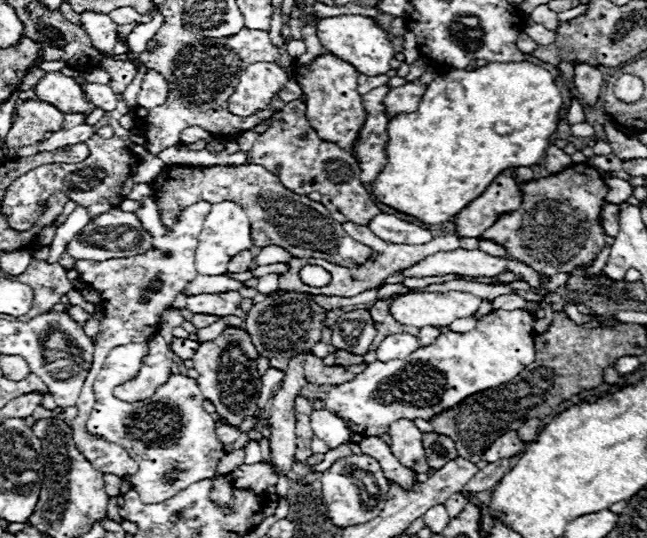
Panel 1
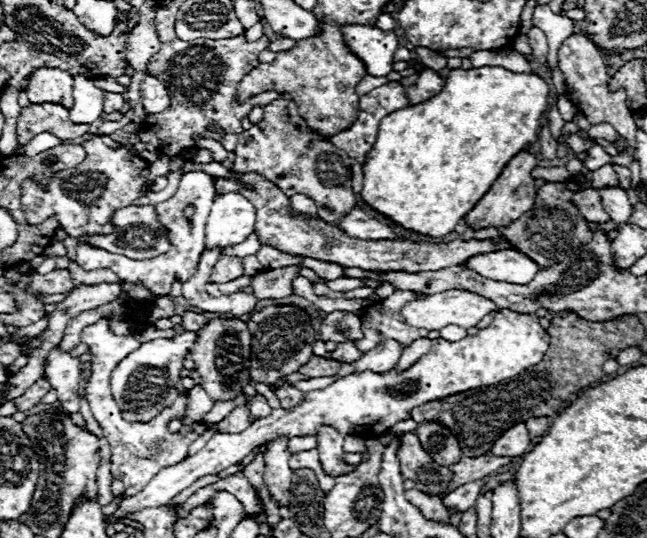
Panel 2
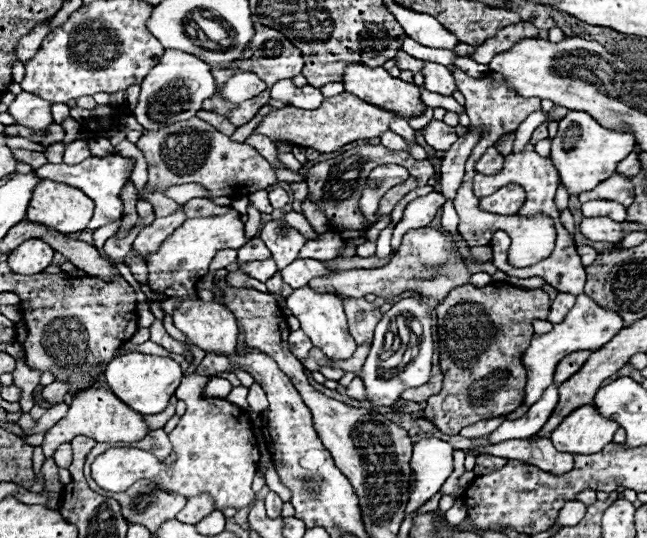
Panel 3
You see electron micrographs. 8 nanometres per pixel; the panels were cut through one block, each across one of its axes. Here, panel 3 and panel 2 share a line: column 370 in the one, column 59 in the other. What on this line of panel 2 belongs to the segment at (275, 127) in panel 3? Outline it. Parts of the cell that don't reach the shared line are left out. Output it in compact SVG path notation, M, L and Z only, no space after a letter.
M44 102L44 104L30 104L22 108L18 116L18 144L26 146L36 134L52 132L60 140L76 140L90 130L88 124L72 124L68 118L68 110L60 104Z

